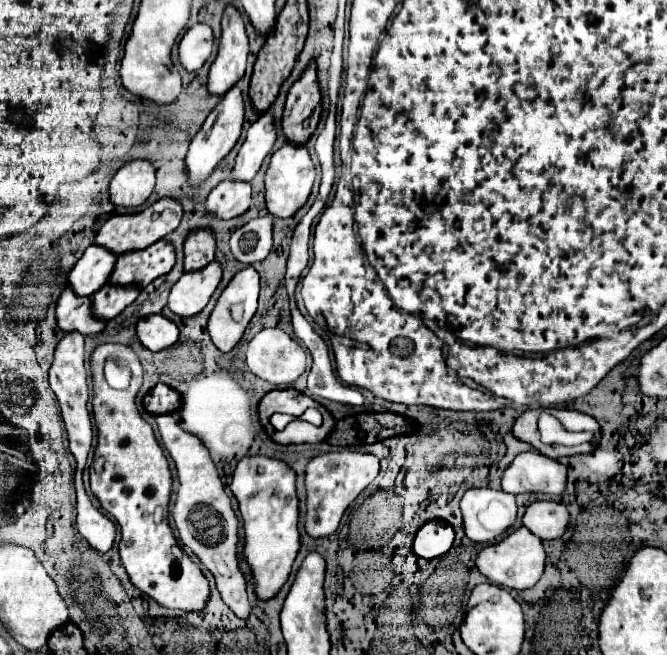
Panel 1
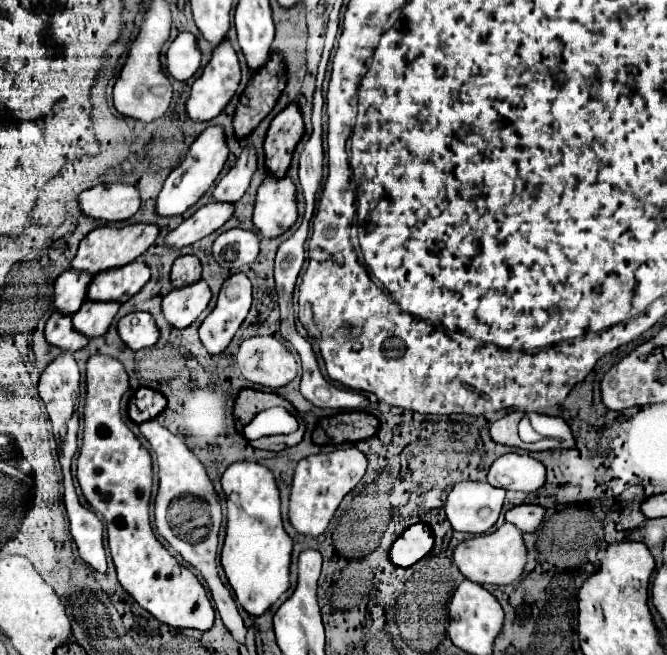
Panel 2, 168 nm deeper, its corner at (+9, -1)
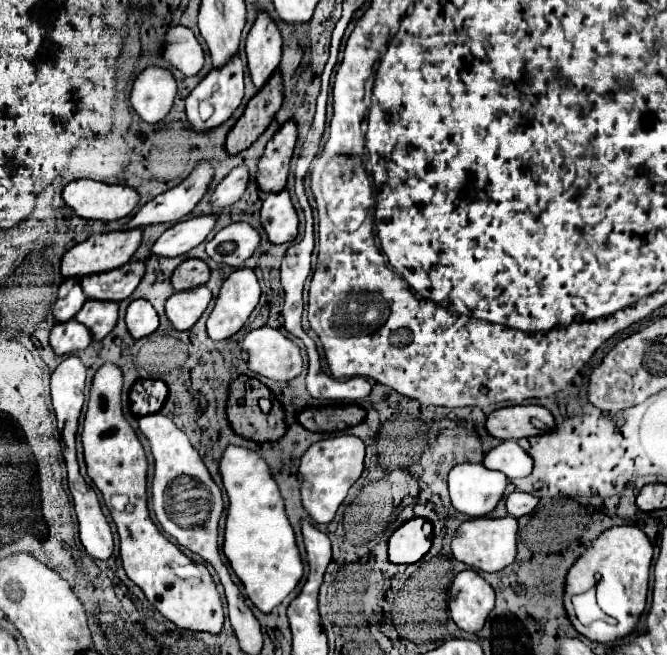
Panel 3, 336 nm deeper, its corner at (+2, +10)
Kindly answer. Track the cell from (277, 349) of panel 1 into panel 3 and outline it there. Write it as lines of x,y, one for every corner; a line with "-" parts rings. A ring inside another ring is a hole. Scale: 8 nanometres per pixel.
259,327
245,335
243,359
253,373
273,381
291,381
303,367
299,347
271,327

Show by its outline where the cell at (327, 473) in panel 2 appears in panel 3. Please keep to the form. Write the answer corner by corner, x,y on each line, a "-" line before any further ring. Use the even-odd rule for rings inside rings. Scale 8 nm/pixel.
337,435
313,443
301,457
298,478
301,481
300,493
303,507
317,523
331,523
339,505
347,497
349,487
363,473
365,443
353,435

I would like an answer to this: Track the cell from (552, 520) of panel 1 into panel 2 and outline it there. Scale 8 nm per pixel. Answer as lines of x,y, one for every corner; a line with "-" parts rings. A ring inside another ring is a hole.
520,504
506,512
506,522
514,524
522,532
536,532
544,520
546,508
538,504

